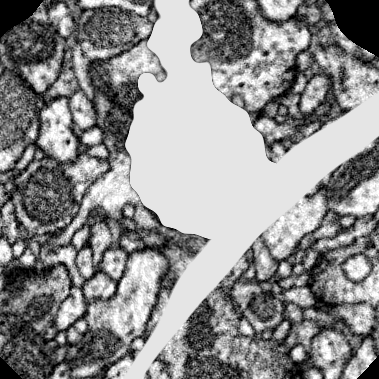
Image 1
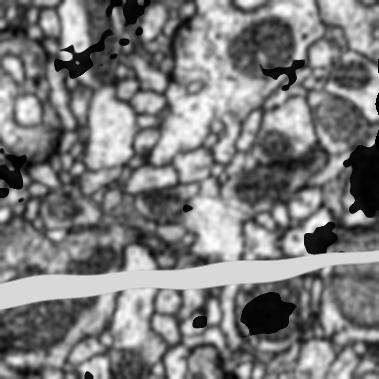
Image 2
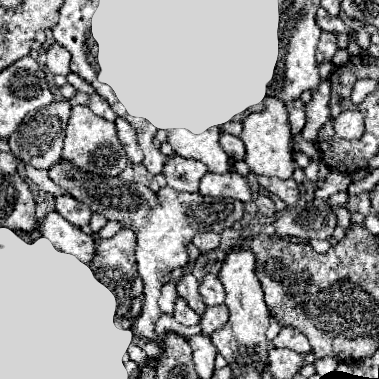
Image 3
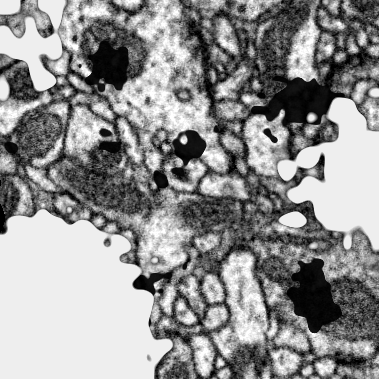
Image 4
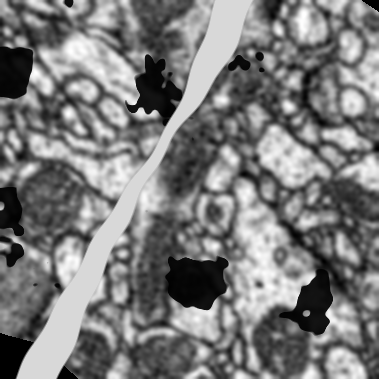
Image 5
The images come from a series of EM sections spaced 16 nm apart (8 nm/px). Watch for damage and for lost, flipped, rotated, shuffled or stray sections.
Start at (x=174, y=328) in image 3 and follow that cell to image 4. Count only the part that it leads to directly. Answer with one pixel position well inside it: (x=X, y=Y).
(x=166, y=324)

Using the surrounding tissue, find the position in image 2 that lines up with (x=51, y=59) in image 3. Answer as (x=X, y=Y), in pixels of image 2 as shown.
(x=327, y=54)

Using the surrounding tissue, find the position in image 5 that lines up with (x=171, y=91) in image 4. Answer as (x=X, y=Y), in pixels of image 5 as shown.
(x=277, y=268)

